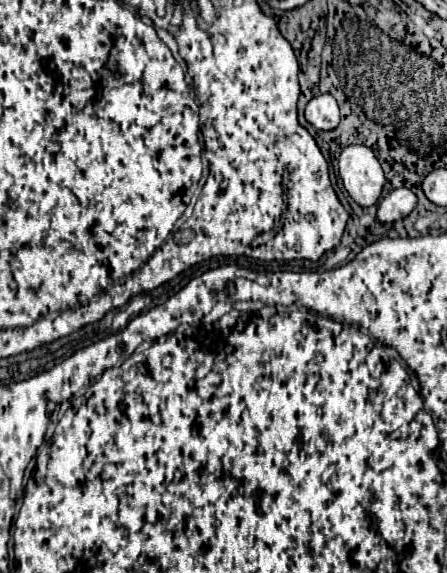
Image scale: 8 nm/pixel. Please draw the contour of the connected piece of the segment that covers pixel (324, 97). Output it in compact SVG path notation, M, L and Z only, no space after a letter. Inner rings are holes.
M320 94L306 106L306 120L316 130L334 130L340 122L340 108L332 94Z

